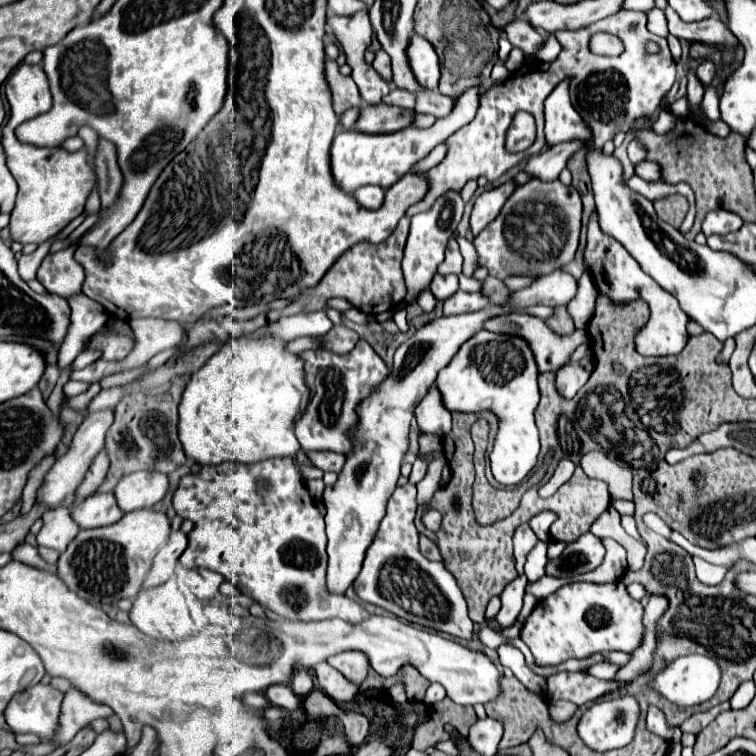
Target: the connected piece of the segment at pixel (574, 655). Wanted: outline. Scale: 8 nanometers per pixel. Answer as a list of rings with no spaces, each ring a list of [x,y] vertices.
[[[622,581],[618,583],[604,583],[604,585],[596,585],[596,583],[566,583],[562,585],[558,591],[554,591],[552,595],[548,595],[546,599],[538,601],[534,611],[528,615],[520,639],[530,647],[532,655],[534,655],[534,663],[538,667],[554,667],[560,665],[568,659],[584,659],[590,657],[592,653],[600,653],[600,651],[634,651],[642,645],[644,641],[644,623],[642,623],[642,615],[644,615],[644,607],[640,601],[632,599],[626,591],[626,585]]]

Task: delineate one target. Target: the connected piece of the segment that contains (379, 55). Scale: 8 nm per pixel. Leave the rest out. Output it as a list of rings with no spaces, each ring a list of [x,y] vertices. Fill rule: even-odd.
[[[376,51],[376,59],[372,63],[372,67],[376,67],[376,71],[388,81],[392,83],[392,69],[390,69],[390,57],[384,51]]]

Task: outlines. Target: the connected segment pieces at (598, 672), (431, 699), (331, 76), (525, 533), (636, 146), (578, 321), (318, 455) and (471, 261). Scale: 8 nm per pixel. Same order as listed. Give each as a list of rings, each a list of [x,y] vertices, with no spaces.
[[[604,661],[604,663],[598,663],[598,665],[590,667],[588,671],[590,671],[594,677],[600,677],[600,679],[612,679],[612,677],[614,677],[614,675],[620,671],[620,665]]]
[[[432,683],[430,687],[428,687],[428,691],[426,691],[426,705],[432,705],[432,703],[436,703],[436,701],[442,701],[446,697],[446,693],[444,693],[444,689],[438,685],[438,683]]]
[[[330,59],[326,61],[326,77],[328,77],[330,91],[332,91],[334,111],[336,111],[338,117],[342,117],[346,109],[362,105],[362,99],[360,99],[356,83],[352,81],[352,77],[344,77],[340,73],[340,67],[338,67],[336,61],[330,61]]]
[[[522,525],[516,529],[514,533],[514,557],[516,557],[516,571],[522,573],[526,555],[530,553],[530,549],[536,545],[536,535],[528,525]]]
[[[632,141],[630,145],[628,145],[628,157],[630,157],[630,161],[632,161],[632,165],[638,165],[640,161],[644,161],[646,159],[646,145],[644,143],[640,143],[640,141]]]
[[[584,273],[578,279],[578,291],[572,297],[572,301],[568,303],[568,313],[574,321],[576,327],[584,327],[590,323],[590,319],[594,317],[594,309],[596,309],[596,287],[592,285],[592,277],[588,277],[588,273]]]
[[[312,451],[312,453],[308,453],[308,457],[322,471],[336,471],[336,473],[340,473],[344,463],[346,463],[344,455],[332,453],[332,451]]]
[[[456,235],[456,239],[458,239],[458,245],[460,245],[460,253],[462,253],[462,257],[464,257],[462,275],[472,277],[472,275],[474,275],[474,271],[478,269],[478,253],[476,253],[474,245],[472,245],[468,239],[458,237],[458,235]]]

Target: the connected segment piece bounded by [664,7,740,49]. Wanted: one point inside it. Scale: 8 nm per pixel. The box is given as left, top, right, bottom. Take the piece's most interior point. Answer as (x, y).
(712, 31)

